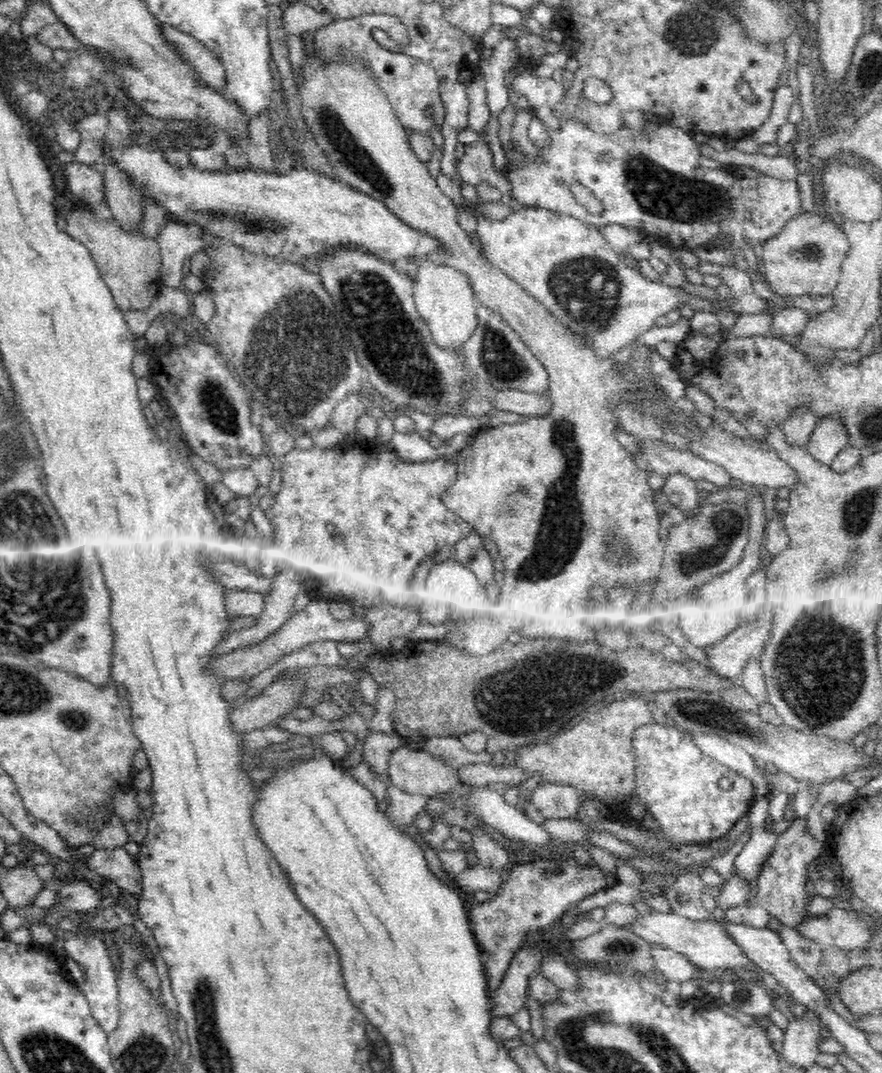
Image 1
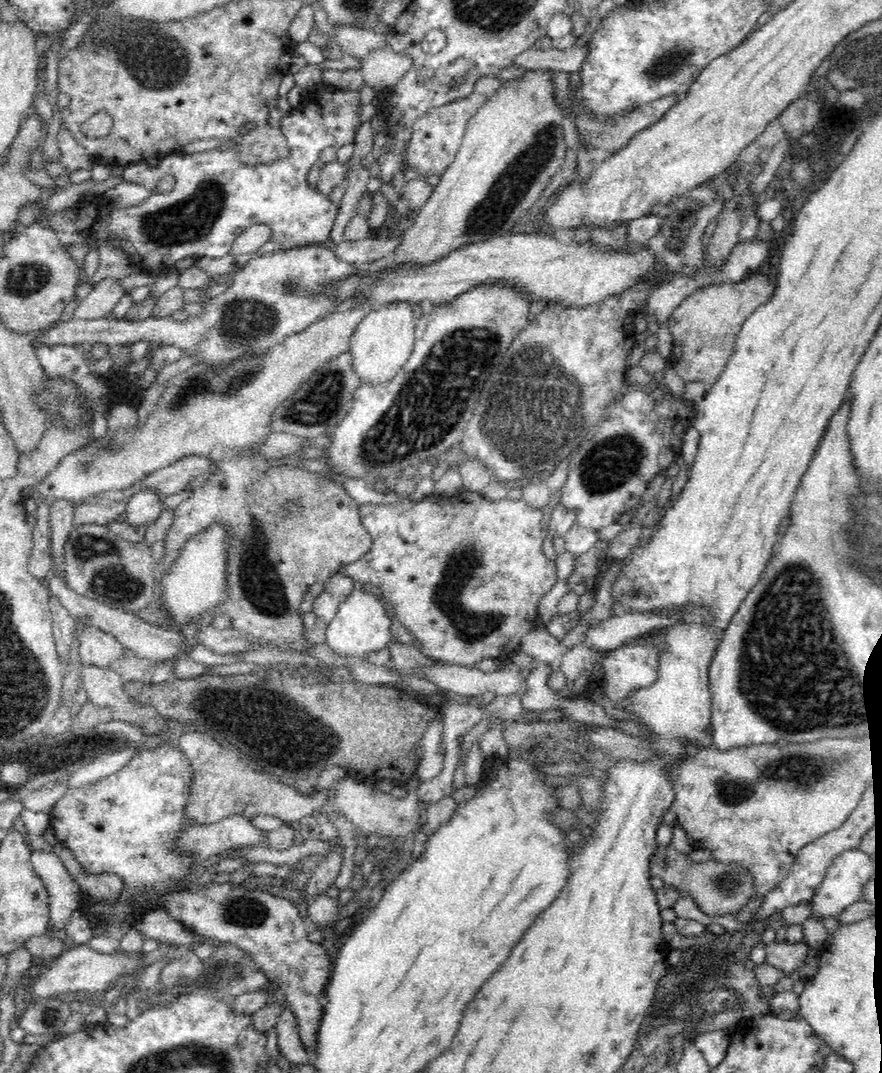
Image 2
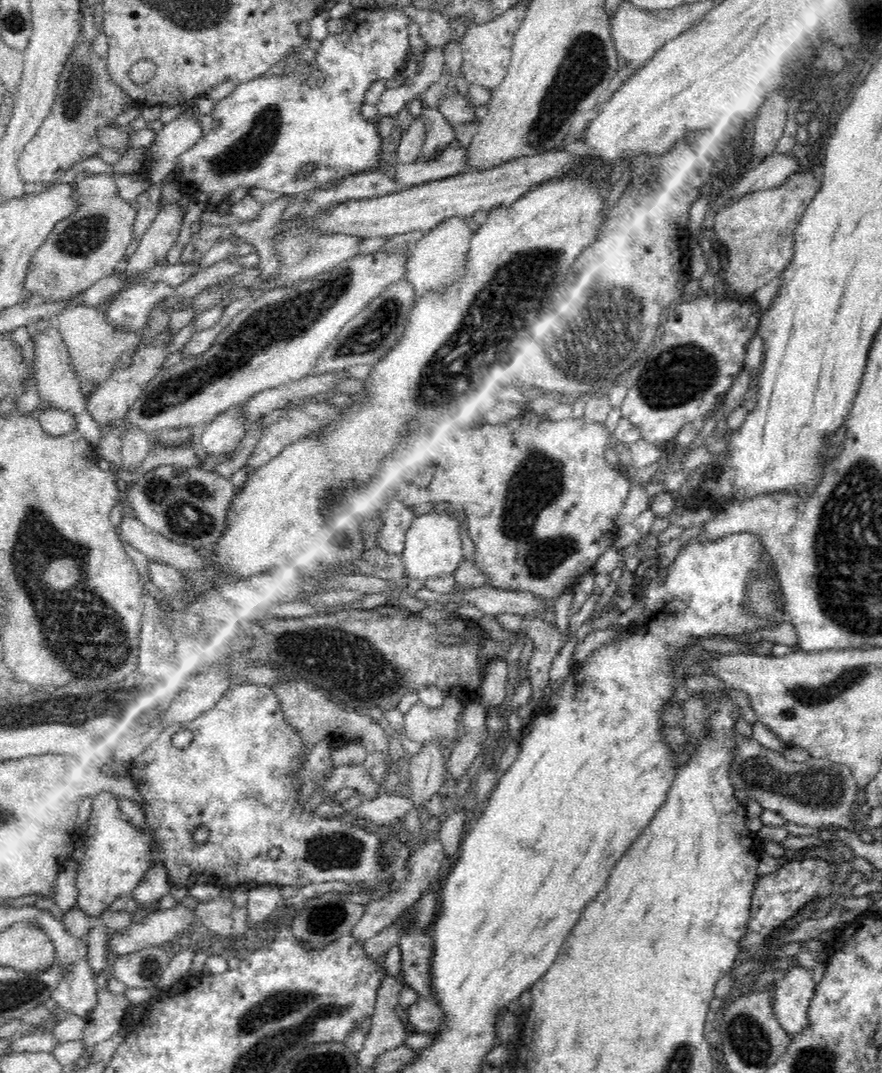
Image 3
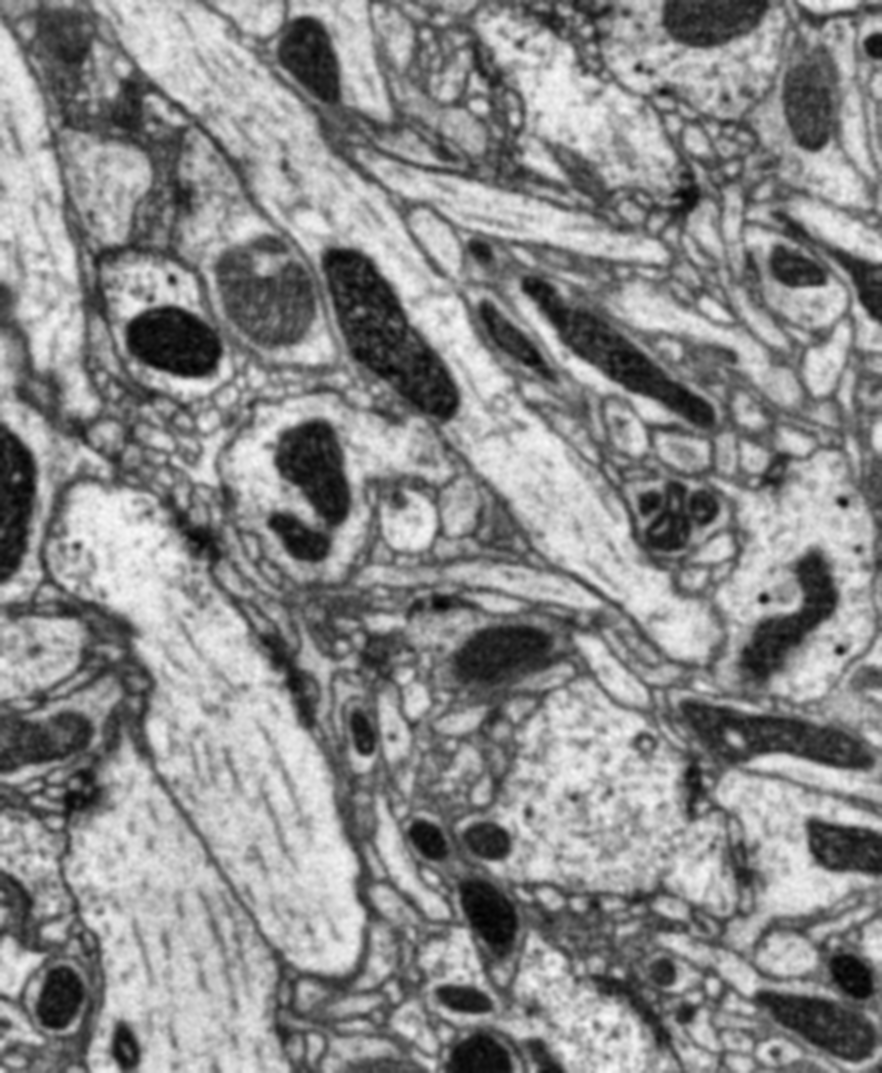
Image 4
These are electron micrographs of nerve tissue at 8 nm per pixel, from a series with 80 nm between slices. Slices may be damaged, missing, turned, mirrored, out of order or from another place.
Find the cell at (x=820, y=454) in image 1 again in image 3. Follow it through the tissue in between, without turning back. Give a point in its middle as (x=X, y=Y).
(x=56, y=382)

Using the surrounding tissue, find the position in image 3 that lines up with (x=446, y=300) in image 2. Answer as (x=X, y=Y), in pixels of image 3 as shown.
(x=502, y=219)

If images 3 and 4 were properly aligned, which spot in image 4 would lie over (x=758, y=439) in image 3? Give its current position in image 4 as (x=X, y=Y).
(x=95, y=400)

